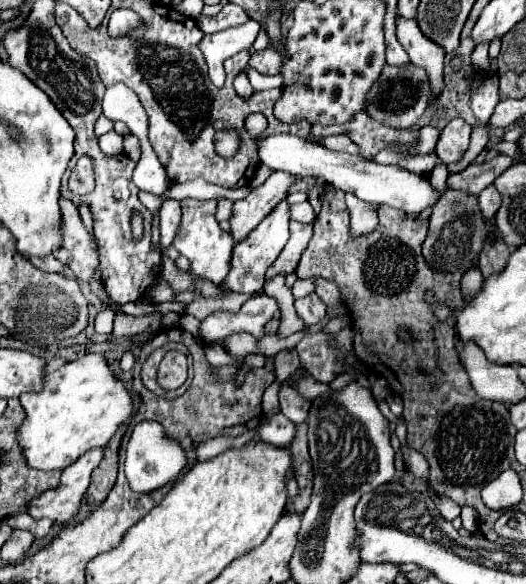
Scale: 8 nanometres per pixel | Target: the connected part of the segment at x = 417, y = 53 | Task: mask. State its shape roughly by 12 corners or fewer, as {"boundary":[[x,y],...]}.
{"boundary":[[415,19],[397,21],[397,39],[411,63],[443,91],[445,51],[425,39]]}

